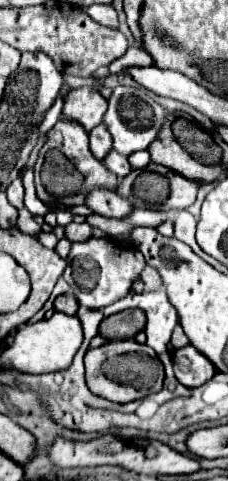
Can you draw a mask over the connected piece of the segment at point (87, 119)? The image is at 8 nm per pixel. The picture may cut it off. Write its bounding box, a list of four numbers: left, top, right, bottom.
[62,86,106,132]

